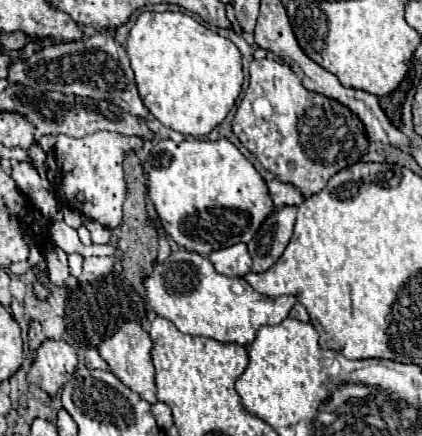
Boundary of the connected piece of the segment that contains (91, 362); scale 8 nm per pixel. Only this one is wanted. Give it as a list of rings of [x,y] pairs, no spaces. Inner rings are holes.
[[[85,348],[86,366],[90,369],[101,369],[108,371],[107,363],[101,359],[96,348]]]

